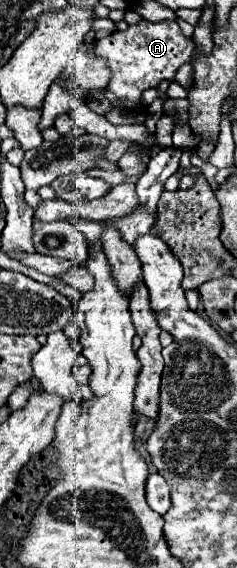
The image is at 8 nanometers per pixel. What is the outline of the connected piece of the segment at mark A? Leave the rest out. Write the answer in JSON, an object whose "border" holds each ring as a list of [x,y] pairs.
{"border":[[[140,20],[140,24],[128,26],[126,32],[112,32],[106,38],[96,40],[94,52],[108,60],[112,70],[108,90],[120,96],[124,108],[140,106],[140,94],[150,88],[158,86],[162,80],[174,80],[178,68],[192,58],[194,40],[184,36],[180,26],[174,20],[164,22],[148,22]]]}

